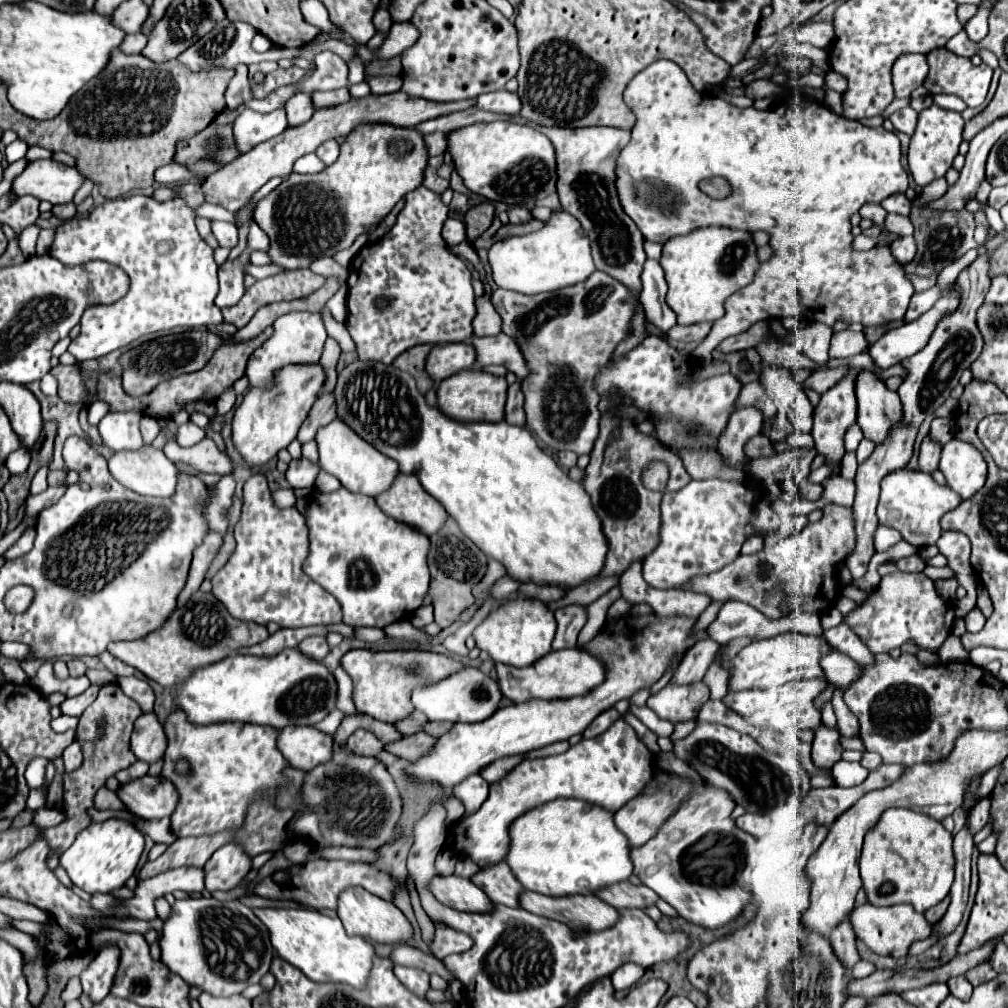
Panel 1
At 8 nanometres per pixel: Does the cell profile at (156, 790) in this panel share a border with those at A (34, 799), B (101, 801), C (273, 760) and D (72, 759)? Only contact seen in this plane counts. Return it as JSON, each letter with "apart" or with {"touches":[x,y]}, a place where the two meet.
{"A":"apart","B":{"touches":[122,801]},"C":{"touches":[176,788]},"D":"apart"}

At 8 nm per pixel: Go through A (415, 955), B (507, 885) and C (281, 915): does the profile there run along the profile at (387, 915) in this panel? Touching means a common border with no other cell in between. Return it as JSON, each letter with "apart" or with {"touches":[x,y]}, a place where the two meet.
{"A":{"touches":[398,943]},"B":"apart","C":{"touches":[354,935]}}

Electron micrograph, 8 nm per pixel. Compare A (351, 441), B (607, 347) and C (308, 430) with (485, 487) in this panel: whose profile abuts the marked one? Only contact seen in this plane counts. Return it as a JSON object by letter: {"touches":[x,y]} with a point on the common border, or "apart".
{"A":{"touches":[369,443]},"B":{"touches":[533,434]},"C":{"touches":[334,404]}}

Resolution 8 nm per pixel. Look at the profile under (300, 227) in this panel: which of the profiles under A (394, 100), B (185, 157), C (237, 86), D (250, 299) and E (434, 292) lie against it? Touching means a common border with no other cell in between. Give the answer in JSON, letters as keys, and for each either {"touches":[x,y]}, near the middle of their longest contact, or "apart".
{"A":{"touches":[380,124]},"B":"apart","C":"apart","D":{"touches":[297,268]},"E":{"touches":[413,189]}}

